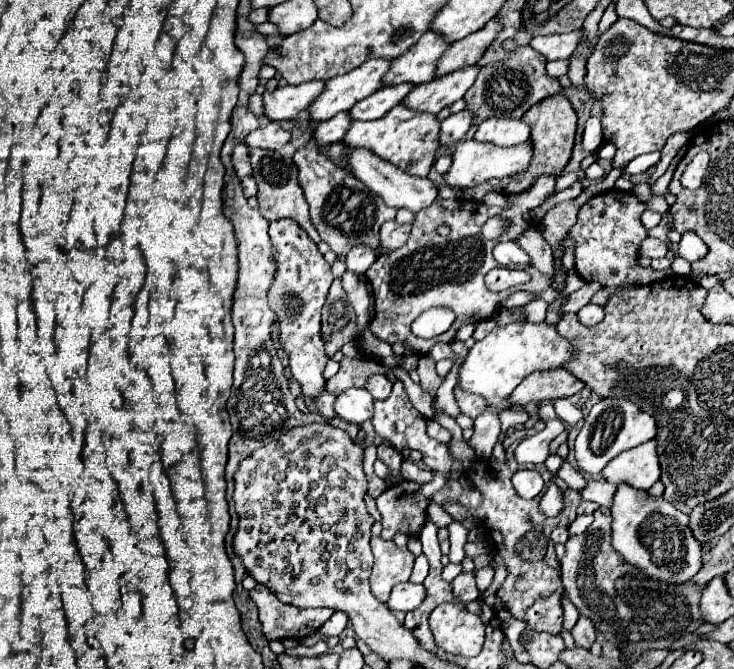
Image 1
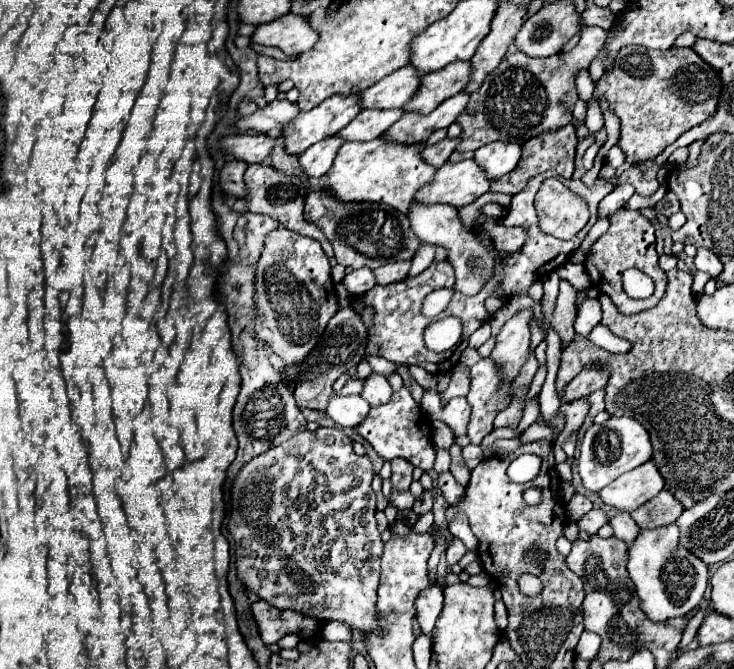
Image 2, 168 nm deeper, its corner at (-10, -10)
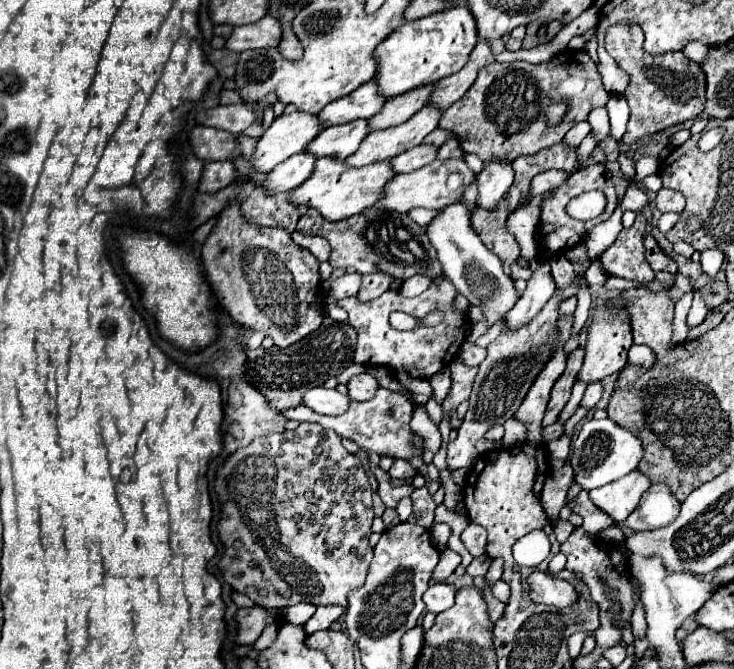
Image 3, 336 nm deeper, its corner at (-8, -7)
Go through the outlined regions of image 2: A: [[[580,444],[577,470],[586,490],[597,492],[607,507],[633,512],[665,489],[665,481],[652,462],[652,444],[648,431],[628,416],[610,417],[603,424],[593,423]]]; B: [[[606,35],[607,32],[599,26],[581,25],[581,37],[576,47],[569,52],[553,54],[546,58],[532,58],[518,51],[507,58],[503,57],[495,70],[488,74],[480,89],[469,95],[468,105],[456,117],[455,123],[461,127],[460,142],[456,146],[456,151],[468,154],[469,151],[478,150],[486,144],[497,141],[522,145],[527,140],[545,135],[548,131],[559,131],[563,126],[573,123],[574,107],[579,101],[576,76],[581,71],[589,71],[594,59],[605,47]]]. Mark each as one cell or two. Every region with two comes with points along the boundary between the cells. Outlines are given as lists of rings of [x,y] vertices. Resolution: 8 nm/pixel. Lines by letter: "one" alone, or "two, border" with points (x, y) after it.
A: two, border (650, 459), (630, 471), (625, 471), (597, 493)
B: one

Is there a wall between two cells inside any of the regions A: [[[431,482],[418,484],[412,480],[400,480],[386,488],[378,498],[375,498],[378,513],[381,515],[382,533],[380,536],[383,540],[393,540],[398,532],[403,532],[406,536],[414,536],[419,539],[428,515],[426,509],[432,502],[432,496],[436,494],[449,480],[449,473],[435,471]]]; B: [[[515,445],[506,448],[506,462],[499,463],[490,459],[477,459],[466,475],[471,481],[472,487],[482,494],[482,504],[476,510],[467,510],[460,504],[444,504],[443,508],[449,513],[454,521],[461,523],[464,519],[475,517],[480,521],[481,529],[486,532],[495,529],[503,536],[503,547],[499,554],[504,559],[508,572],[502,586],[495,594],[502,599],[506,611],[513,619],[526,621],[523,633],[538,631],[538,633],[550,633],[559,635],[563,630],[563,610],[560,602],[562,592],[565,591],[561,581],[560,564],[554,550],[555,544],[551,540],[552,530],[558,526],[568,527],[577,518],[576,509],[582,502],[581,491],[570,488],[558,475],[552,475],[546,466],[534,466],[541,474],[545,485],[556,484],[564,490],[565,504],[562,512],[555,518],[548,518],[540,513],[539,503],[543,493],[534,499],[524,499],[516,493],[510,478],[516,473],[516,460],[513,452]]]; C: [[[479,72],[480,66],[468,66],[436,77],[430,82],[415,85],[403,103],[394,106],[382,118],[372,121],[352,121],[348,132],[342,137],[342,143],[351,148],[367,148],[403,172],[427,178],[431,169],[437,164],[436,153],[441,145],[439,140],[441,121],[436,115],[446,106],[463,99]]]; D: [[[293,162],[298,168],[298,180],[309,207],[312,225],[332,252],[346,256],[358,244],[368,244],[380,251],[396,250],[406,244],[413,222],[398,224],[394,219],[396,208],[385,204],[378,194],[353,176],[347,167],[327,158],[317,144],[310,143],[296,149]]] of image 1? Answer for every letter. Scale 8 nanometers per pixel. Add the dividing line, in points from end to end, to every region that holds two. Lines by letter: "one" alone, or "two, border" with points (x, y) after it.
A: one
B: one
C: two, border (403, 102), (410, 108), (429, 111), (435, 115)
D: two, border (393, 219), (387, 219), (379, 228), (378, 242), (380, 249)

